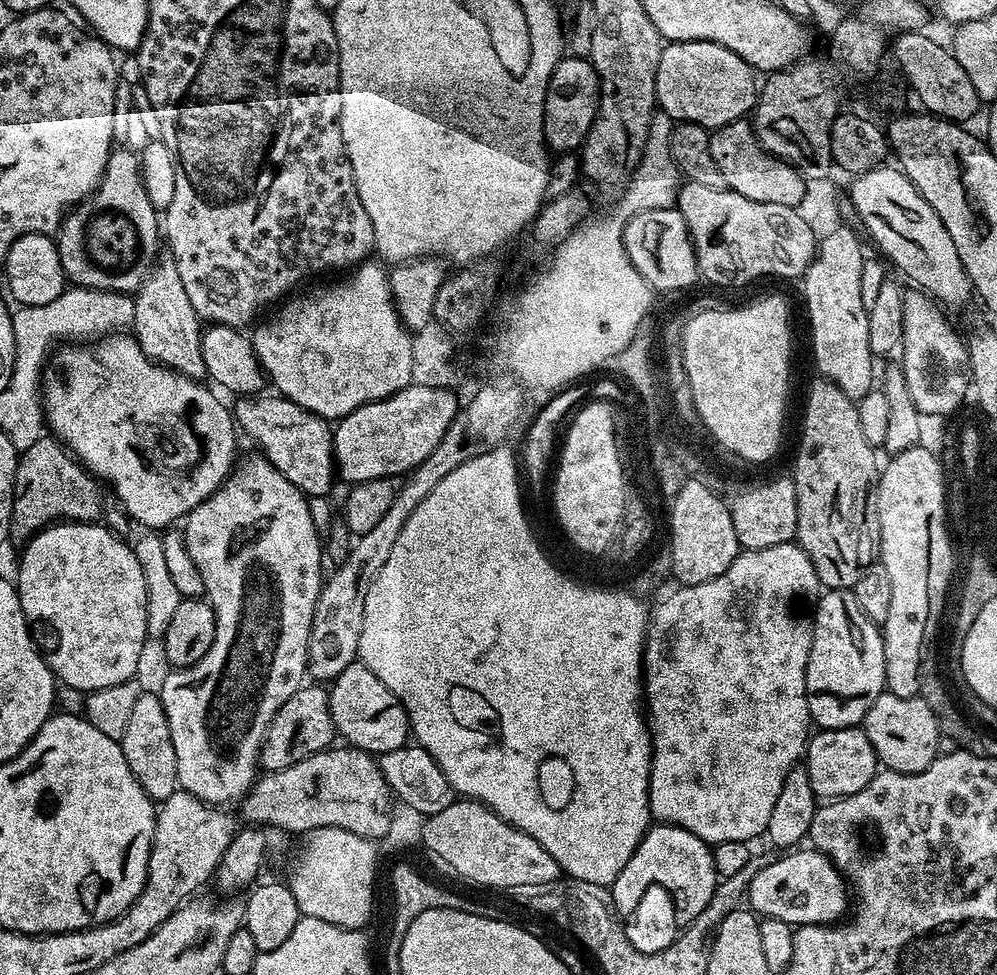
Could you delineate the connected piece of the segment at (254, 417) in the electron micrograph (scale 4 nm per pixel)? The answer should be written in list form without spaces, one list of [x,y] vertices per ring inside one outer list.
[[[257,394],[237,399],[234,404],[234,420],[241,433],[246,432],[250,439],[257,444],[259,451],[267,457],[278,471],[281,472],[289,482],[294,485],[305,496],[325,496],[329,495],[332,488],[332,476],[334,480],[334,432],[329,421],[323,420],[321,416],[316,416],[308,412],[300,404],[286,399],[279,394]]]

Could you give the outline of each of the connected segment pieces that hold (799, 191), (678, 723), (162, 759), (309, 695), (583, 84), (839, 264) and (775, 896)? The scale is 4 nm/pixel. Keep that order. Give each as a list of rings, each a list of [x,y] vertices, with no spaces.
[[[747,119],[735,120],[715,129],[710,135],[710,154],[714,157],[714,166],[722,170],[725,185],[732,191],[742,194],[742,198],[750,198],[754,202],[774,202],[778,206],[790,206],[791,208],[796,208],[802,202],[806,191],[804,177],[789,161],[778,159],[762,147],[760,140],[756,137],[755,127]]]
[[[795,542],[766,546],[762,550],[741,550],[710,582],[686,584],[675,589],[661,602],[650,616],[648,639],[644,642],[644,667],[642,683],[644,686],[643,703],[646,705],[648,733],[652,735],[652,773],[648,776],[648,808],[652,811],[652,820],[662,824],[673,824],[698,834],[710,846],[722,842],[752,842],[755,836],[763,837],[768,831],[770,813],[774,811],[774,802],[782,791],[782,782],[786,774],[801,763],[810,739],[812,715],[808,709],[808,691],[806,690],[806,666],[810,658],[812,645],[812,622],[814,605],[822,595],[820,578],[814,570],[814,562]]]
[[[140,695],[131,713],[130,722],[126,725],[124,737],[119,741],[126,766],[130,766],[134,778],[153,802],[170,798],[170,794],[178,790],[178,758],[174,758],[174,742],[170,742],[170,726],[159,695]]]
[[[316,682],[309,683],[300,687],[281,706],[278,714],[274,714],[264,735],[264,747],[260,749],[260,764],[265,773],[286,770],[286,766],[294,766],[294,762],[302,762],[302,758],[310,758],[333,747],[332,736],[337,735],[337,730],[330,714],[328,693],[327,687]]]
[[[565,55],[560,59],[554,66],[552,77],[546,86],[546,98],[544,99],[544,143],[556,154],[570,152],[579,149],[583,145],[584,138],[594,122],[596,111],[600,105],[600,80],[596,77],[592,61],[583,55],[580,56]]]
[[[848,226],[827,232],[819,241],[816,258],[804,271],[804,304],[812,327],[812,356],[821,377],[831,380],[847,396],[859,398],[873,391],[872,363],[868,333],[868,307],[862,302],[862,266],[866,253]]]
[[[811,846],[804,847],[780,854],[777,860],[769,859],[764,868],[754,874],[746,897],[751,911],[764,918],[780,919],[791,926],[830,924],[839,921],[844,911],[849,911],[850,888],[843,872],[826,853]]]

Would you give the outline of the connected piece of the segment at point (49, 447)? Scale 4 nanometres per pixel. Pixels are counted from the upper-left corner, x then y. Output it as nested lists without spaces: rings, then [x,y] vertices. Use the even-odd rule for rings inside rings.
[[[44,434],[34,446],[20,452],[16,467],[16,497],[12,507],[11,535],[31,538],[41,528],[57,522],[91,524],[99,521],[104,508],[100,493],[101,481],[97,480],[59,440]]]

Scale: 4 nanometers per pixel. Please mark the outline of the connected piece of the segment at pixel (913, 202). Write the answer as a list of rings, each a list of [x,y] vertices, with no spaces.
[[[877,166],[853,179],[856,181],[852,184],[850,201],[855,219],[864,223],[873,242],[884,251],[883,259],[891,267],[893,264],[906,279],[913,280],[919,291],[928,293],[944,306],[964,304],[973,299],[972,282],[942,219],[899,167],[888,167]]]

